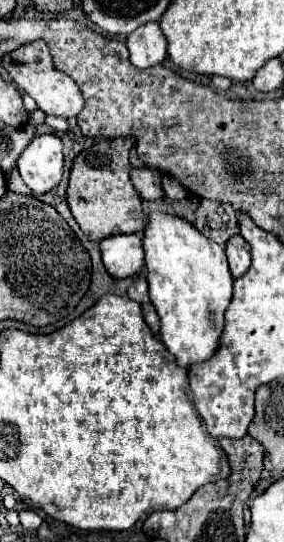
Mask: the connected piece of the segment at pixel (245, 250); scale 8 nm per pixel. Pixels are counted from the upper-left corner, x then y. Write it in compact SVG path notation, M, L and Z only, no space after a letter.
M240 235L230 237L226 243L226 257L230 263L230 273L236 279L250 267L250 245Z

